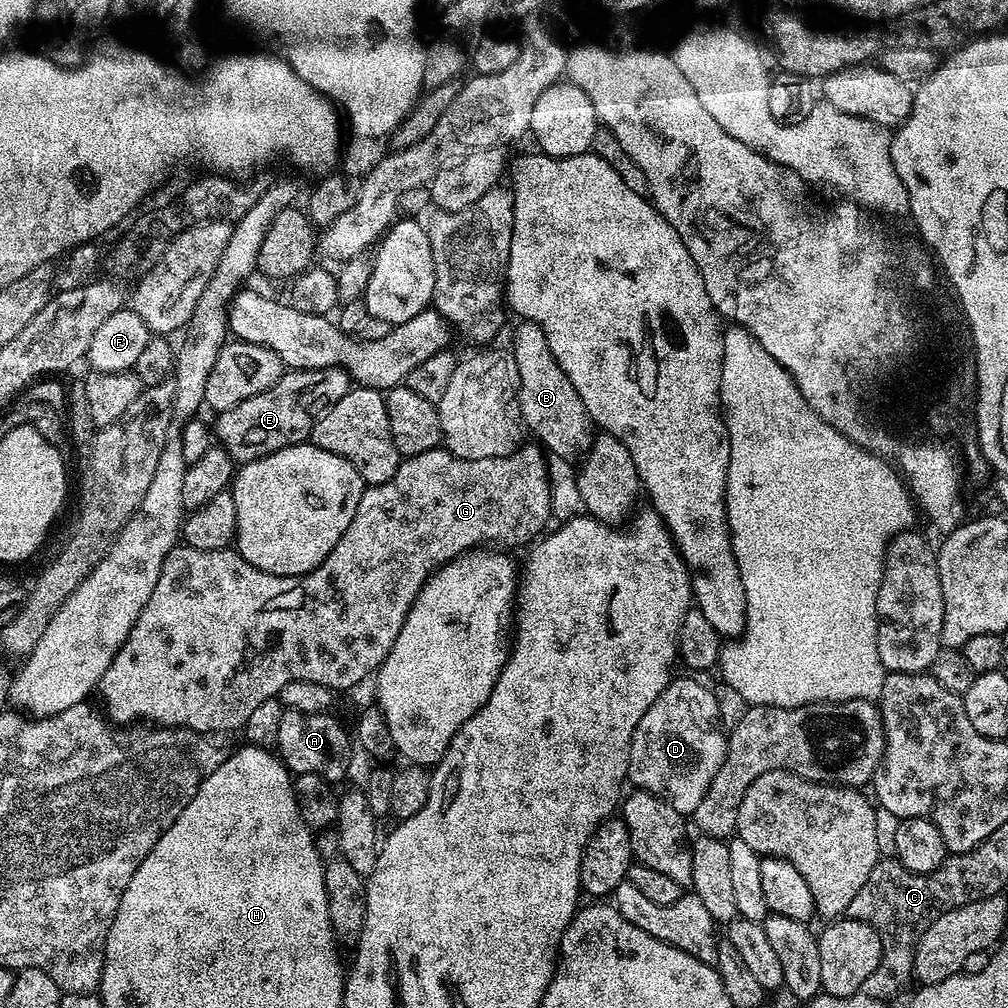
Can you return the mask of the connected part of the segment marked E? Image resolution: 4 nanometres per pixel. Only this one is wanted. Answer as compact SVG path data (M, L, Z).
M297 368L285 371L282 379L270 390L262 390L262 394L254 394L254 398L246 398L246 402L238 402L230 410L219 413L215 417L214 436L222 447L228 451L237 465L249 464L263 456L274 454L292 444L303 444L311 437L314 422L319 418L324 409L334 406L338 398L342 398L350 387L350 377L342 368Z

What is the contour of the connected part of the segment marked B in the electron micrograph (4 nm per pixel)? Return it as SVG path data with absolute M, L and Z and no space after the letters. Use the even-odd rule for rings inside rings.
M517 323L516 337L512 340L510 351L521 375L521 418L523 427L536 432L535 439L549 453L556 453L567 458L574 457L576 451L587 449L590 443L588 428L590 421L586 406L582 406L582 398L578 398L578 390L566 378L562 366L554 358L542 330L537 324Z

